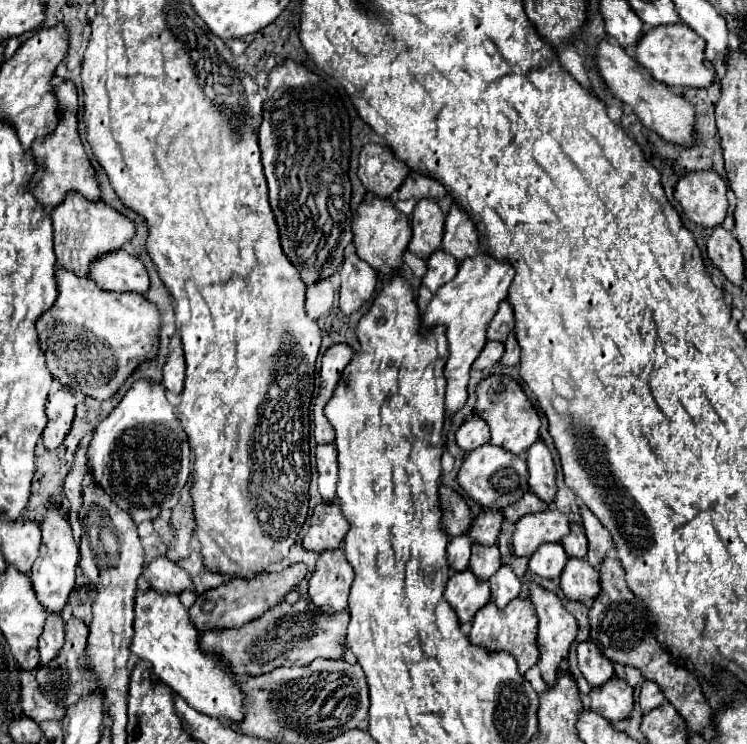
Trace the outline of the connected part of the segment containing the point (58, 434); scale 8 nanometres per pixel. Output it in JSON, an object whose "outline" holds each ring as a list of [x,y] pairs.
{"outline":[[[60,388],[48,394],[48,400],[46,400],[48,424],[42,432],[42,444],[48,450],[58,448],[62,444],[62,438],[66,436],[66,430],[70,428],[70,422],[74,418],[74,406],[76,406],[76,400],[68,388]]]}

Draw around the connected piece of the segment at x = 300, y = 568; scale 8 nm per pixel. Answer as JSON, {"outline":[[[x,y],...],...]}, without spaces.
{"outline":[[[292,564],[280,572],[272,572],[272,574],[262,574],[258,578],[252,580],[240,580],[240,578],[232,578],[230,582],[206,590],[202,592],[196,602],[192,604],[192,608],[188,610],[190,614],[190,622],[194,624],[194,628],[198,630],[198,634],[202,632],[210,632],[210,630],[222,630],[226,628],[238,628],[258,616],[262,616],[266,610],[274,608],[276,604],[284,602],[284,598],[296,590],[300,586],[300,582],[306,578],[308,574],[308,566],[306,564]]]}

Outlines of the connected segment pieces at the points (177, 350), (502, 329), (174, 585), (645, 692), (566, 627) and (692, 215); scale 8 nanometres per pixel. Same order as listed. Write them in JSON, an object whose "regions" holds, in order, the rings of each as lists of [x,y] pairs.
{"regions":[[[[174,334],[170,340],[170,354],[162,368],[162,384],[172,394],[180,394],[184,386],[184,354],[178,334]]],[[[502,302],[486,328],[486,338],[496,342],[506,342],[506,336],[512,332],[512,328],[514,328],[514,312],[510,310],[508,302]]],[[[166,556],[154,558],[148,566],[144,566],[142,576],[150,582],[154,590],[160,592],[170,592],[170,594],[180,594],[182,590],[192,590],[190,576],[172,560]]],[[[644,682],[638,702],[640,702],[642,714],[646,714],[646,712],[650,712],[650,710],[654,710],[654,708],[664,704],[664,694],[662,694],[662,690],[654,682]]],[[[528,582],[528,596],[530,604],[534,606],[536,614],[538,614],[538,650],[540,650],[540,660],[538,660],[538,666],[540,666],[540,672],[542,672],[542,678],[546,682],[554,682],[554,670],[560,668],[560,662],[568,656],[568,648],[570,644],[574,642],[576,634],[578,634],[578,622],[576,618],[566,612],[566,608],[562,606],[560,598],[548,590],[544,590],[540,584],[536,582]]],[[[712,170],[690,172],[678,182],[674,198],[690,222],[702,228],[714,228],[722,224],[728,212],[726,190],[726,180]]]]}

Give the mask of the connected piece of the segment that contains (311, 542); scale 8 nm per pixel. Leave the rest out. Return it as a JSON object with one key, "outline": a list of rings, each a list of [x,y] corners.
{"outline":[[[320,504],[312,512],[310,528],[304,534],[302,546],[318,554],[340,548],[348,528],[350,524],[346,522],[336,504]]]}

